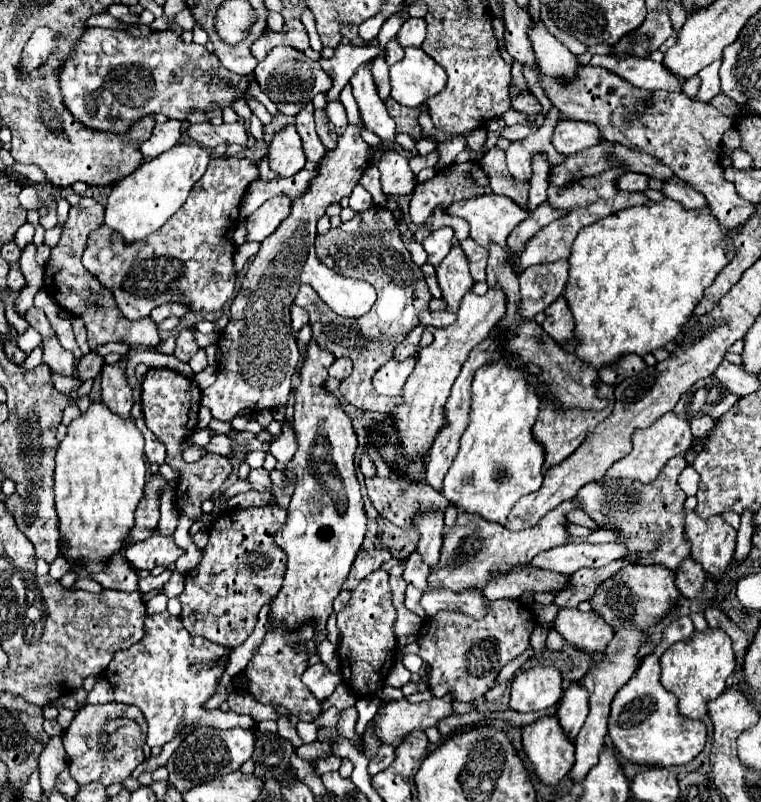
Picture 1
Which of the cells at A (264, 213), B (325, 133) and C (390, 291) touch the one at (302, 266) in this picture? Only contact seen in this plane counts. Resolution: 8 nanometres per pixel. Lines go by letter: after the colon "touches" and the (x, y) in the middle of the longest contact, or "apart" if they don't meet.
A: touches (280, 222)
B: touches (335, 145)
C: touches (342, 275)

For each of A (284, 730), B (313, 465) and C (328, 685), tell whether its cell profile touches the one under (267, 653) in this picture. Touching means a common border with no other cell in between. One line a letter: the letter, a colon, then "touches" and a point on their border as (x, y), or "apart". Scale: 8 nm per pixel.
A: touches (283, 707)
B: touches (314, 635)
C: touches (307, 687)

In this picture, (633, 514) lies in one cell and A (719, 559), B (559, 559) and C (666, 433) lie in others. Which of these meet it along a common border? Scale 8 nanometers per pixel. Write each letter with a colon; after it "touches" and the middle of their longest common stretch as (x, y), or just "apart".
A: touches (684, 531)
B: touches (625, 546)
C: touches (642, 482)

